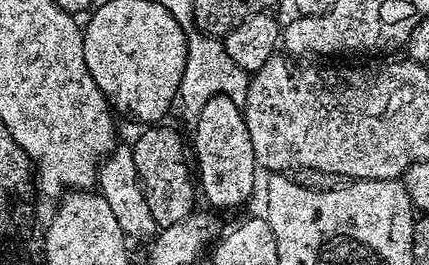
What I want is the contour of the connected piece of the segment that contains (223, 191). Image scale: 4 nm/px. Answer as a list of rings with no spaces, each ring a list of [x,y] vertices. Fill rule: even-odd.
[[[215,96],[205,102],[197,111],[195,120],[195,148],[193,144],[193,162],[197,167],[197,184],[201,196],[212,204],[212,209],[239,208],[255,192],[255,172],[257,165],[253,154],[253,142],[249,142],[249,130],[243,117],[240,101],[229,96]]]

